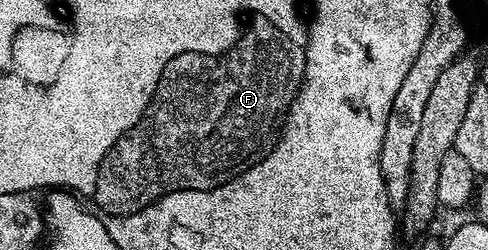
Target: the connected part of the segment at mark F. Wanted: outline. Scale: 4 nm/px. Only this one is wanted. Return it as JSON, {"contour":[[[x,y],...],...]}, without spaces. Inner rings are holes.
{"contour":[[[260,18],[255,21],[248,29],[239,33],[235,44],[229,47],[227,52],[219,54],[209,54],[207,52],[187,52],[178,54],[178,58],[170,58],[164,61],[162,78],[152,95],[152,101],[149,102],[147,110],[142,114],[142,118],[114,146],[104,155],[104,161],[100,164],[98,178],[94,185],[96,191],[95,207],[101,213],[109,212],[112,216],[123,218],[132,216],[136,212],[142,212],[146,206],[150,206],[160,197],[177,192],[178,190],[206,190],[214,188],[217,184],[225,184],[227,180],[240,176],[250,166],[254,166],[262,158],[266,158],[268,153],[276,146],[277,140],[280,139],[280,130],[282,121],[288,114],[288,108],[292,104],[292,99],[300,91],[300,84],[304,80],[304,50],[301,45],[295,44],[290,37],[285,36],[284,29],[279,28],[276,24],[271,24],[266,19]]]}

